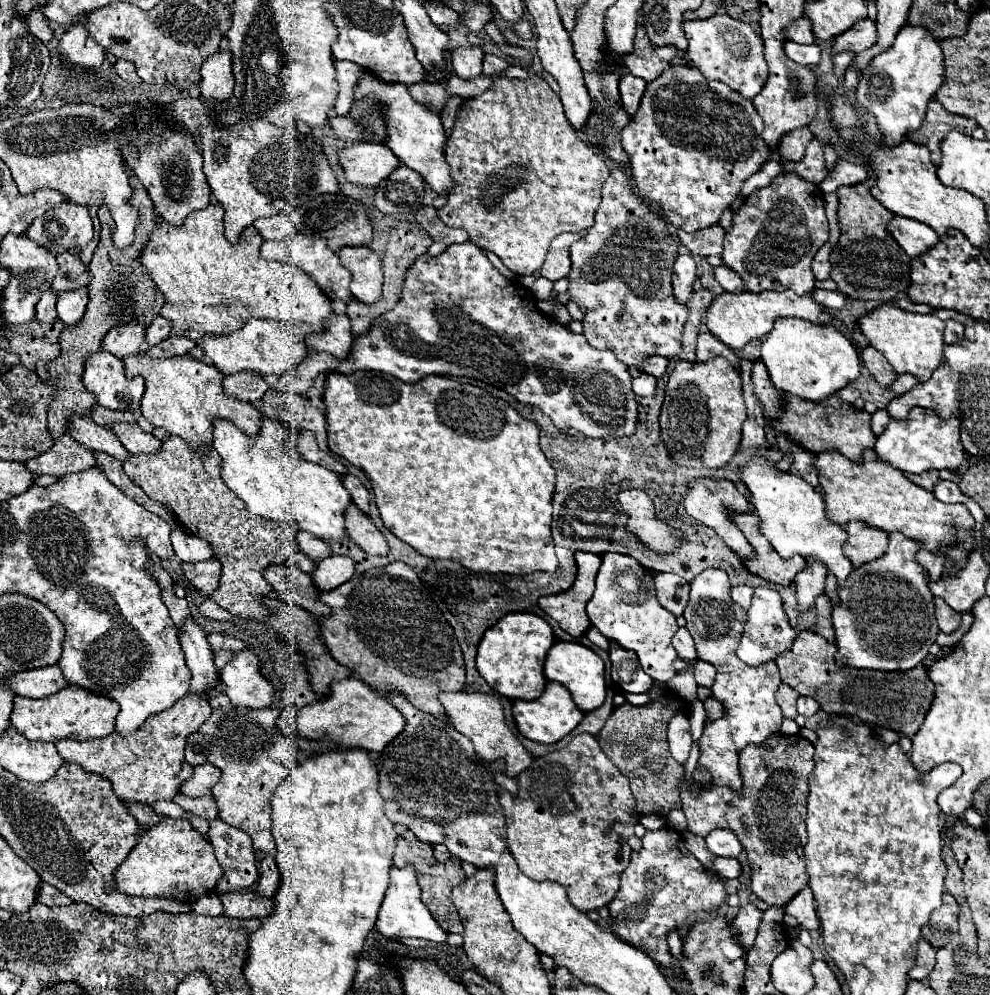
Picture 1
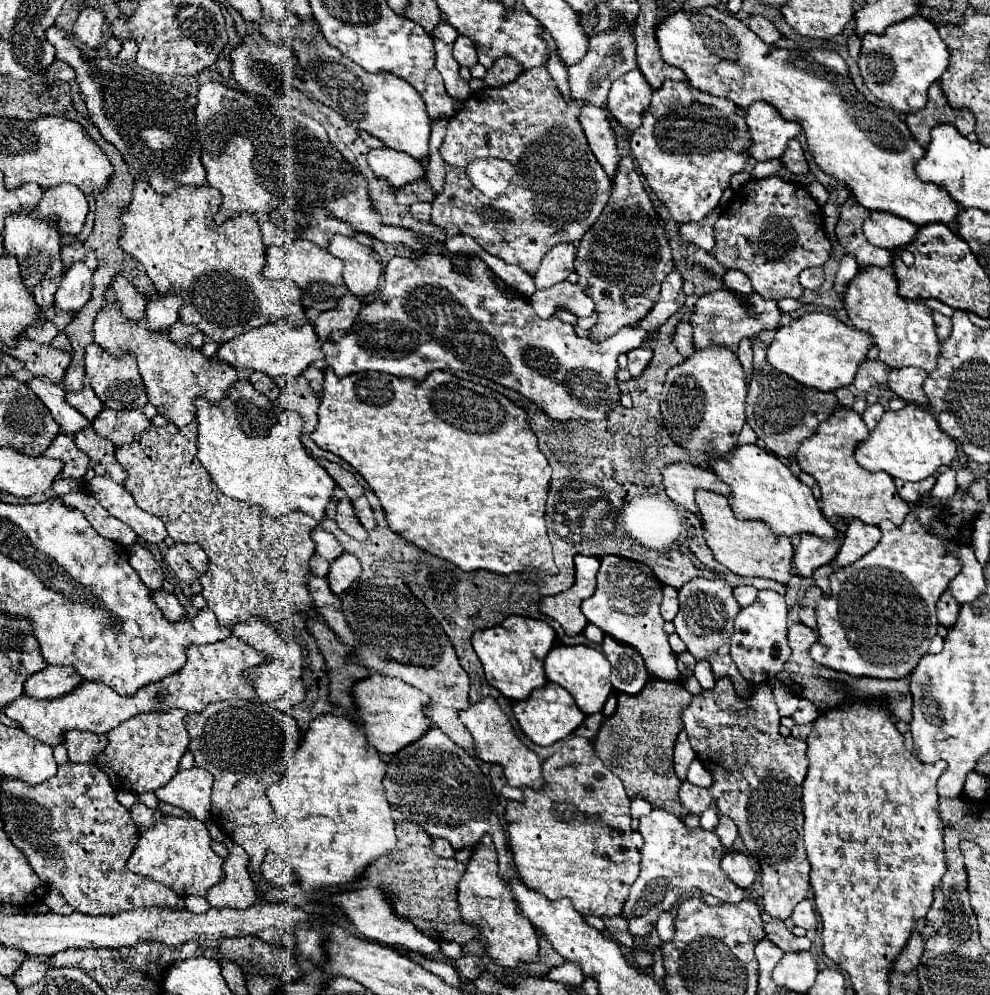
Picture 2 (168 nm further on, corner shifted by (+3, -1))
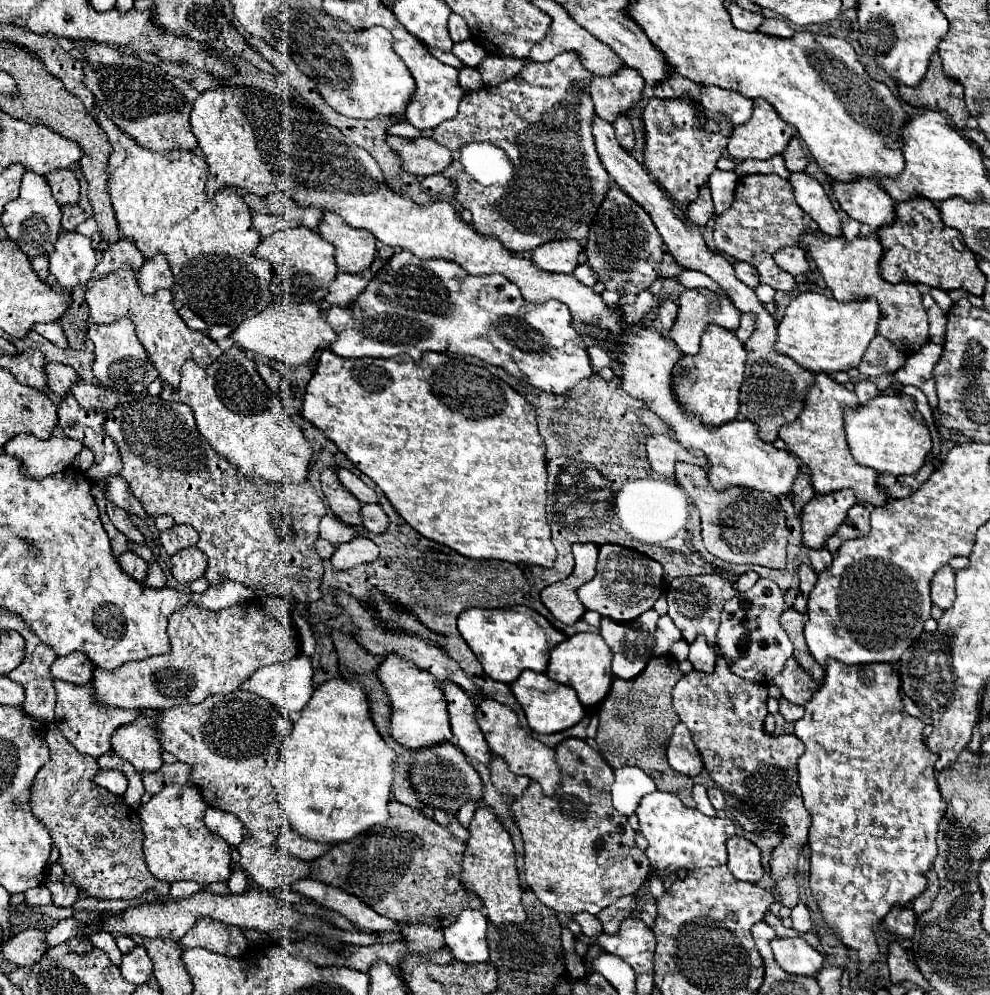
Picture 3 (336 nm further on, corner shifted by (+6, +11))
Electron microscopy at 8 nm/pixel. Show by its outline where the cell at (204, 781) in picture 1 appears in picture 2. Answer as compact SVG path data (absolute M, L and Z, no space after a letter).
M204 768L180 770L166 786L156 790L156 798L186 810L196 820L206 822L210 818L210 792L214 778Z

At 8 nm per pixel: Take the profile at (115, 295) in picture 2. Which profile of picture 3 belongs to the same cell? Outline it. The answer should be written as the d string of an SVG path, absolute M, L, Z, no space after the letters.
M123 238L115 244L109 244L103 250L103 256L99 260L99 266L95 268L95 274L107 276L111 270L117 270L117 268L123 268L123 266L131 266L133 272L139 272L143 262L145 262L143 254L133 246L133 242Z

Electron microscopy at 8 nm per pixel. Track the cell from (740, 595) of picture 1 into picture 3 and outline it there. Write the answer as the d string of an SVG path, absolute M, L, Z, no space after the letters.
M749 570L749 572L745 572L745 574L739 576L739 580L737 580L735 586L737 586L739 592L745 592L745 590L749 590L757 580L759 580L759 576L757 576L753 570Z

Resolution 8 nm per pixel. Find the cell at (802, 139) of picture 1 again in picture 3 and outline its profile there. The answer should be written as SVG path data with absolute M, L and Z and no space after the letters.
M791 138L789 146L785 148L785 152L781 154L785 158L785 166L791 170L791 172L801 172L805 170L807 166L807 156L805 156L805 150L801 146L801 142L797 138Z

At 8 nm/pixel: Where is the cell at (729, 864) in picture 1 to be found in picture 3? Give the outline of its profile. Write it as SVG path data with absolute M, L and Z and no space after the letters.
M733 836L727 840L727 854L729 854L727 868L737 880L755 882L763 876L761 852L753 842L741 836Z

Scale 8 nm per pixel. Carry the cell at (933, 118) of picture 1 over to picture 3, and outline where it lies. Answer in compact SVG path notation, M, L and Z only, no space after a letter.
M939 54L931 56L929 70L919 86L909 88L899 84L899 96L903 102L915 108L945 112L953 120L953 124L959 126L959 130L965 128L969 120L969 112L963 102L963 86L943 74Z

